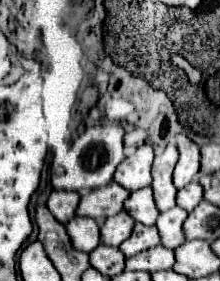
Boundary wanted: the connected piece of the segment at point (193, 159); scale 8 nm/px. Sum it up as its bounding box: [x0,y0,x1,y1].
[174,135,200,189]

